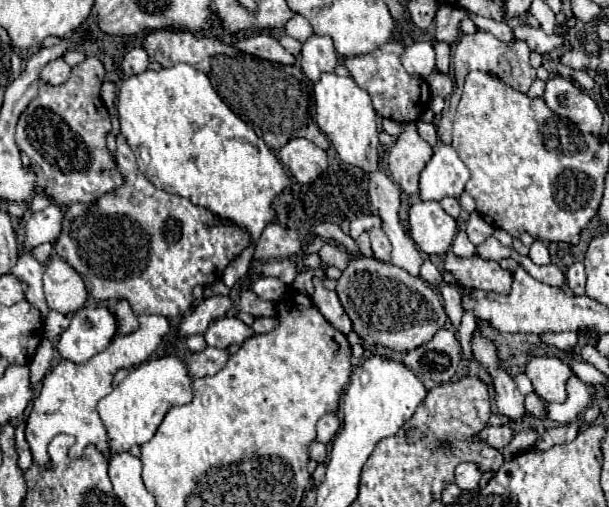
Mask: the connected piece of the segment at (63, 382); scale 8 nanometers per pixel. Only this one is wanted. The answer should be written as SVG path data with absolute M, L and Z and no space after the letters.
M139 315L139 321L141 323L139 323L137 331L123 335L123 337L115 337L113 343L105 351L91 357L87 363L77 365L71 361L61 361L43 379L41 393L33 401L33 409L27 419L27 443L31 447L35 463L39 463L39 465L49 463L47 445L59 433L75 435L77 441L71 447L71 457L81 457L85 445L89 445L89 443L93 443L101 453L105 453L105 455L109 453L107 431L99 417L97 403L99 403L99 399L103 399L105 395L111 393L111 389L113 389L111 381L113 381L115 371L147 361L151 357L151 353L157 349L157 345L161 343L163 335L169 331L169 321L163 315Z

